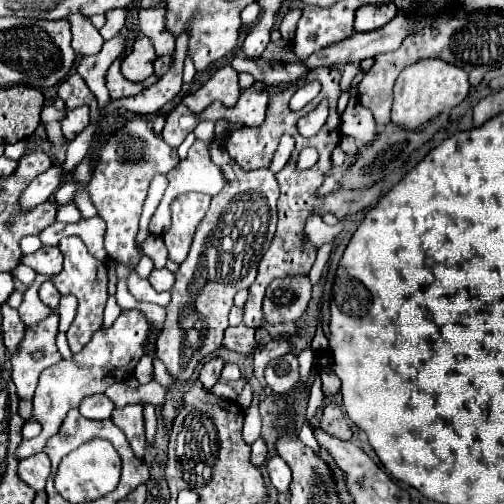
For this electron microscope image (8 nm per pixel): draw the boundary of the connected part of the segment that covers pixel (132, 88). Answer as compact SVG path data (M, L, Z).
M125 54L119 56L119 58L109 66L107 76L105 76L105 86L107 86L107 90L109 90L111 100L119 100L119 98L123 98L123 96L136 95L143 89L149 88L149 86L157 80L157 76L152 74L151 78L147 78L143 84L131 84L131 82L127 82L127 80L121 76L121 72L119 72L119 66L121 66L123 58L125 58Z

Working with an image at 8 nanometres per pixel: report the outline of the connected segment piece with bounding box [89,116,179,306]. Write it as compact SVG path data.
M133 116L123 128L119 128L109 138L109 142L99 150L97 158L99 160L93 166L93 180L89 184L89 192L91 192L91 200L97 208L97 214L107 224L105 250L113 262L131 268L131 274L127 278L127 288L135 300L167 306L171 294L155 292L151 288L151 284L147 280L139 278L135 272L135 268L143 256L141 250L137 248L137 230L139 230L139 216L143 212L143 202L147 198L149 184L155 174L165 174L179 164L177 150L167 146L161 138L157 138L147 120L143 120L141 116Z

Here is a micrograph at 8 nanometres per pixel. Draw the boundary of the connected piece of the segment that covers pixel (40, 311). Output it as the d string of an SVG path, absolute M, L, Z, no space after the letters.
M37 274L35 282L33 282L31 286L27 286L27 290L25 290L25 298L23 298L23 304L19 306L18 312L21 320L23 320L27 326L33 326L35 322L39 322L39 320L43 320L45 316L51 314L51 308L45 306L45 304L39 300L39 296L37 296L37 290L39 290L39 286L41 286L45 280L49 280L49 278Z

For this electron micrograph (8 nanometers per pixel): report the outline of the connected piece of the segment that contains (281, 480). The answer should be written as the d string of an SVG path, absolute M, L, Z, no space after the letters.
M271 458L267 462L267 472L269 472L269 478L271 478L271 484L277 488L277 492L289 492L289 484L291 484L291 470L289 466L279 458Z

